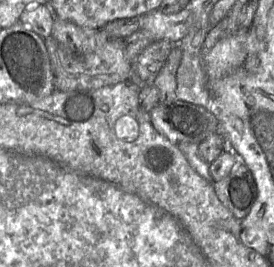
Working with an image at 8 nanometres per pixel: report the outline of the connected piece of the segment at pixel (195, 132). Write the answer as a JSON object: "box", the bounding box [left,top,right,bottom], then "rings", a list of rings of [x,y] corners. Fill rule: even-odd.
{"box":[149,100,219,145],"rings":[[[178,100],[171,104],[159,102],[149,115],[156,131],[176,145],[199,144],[219,132],[219,123],[212,111]]]}

